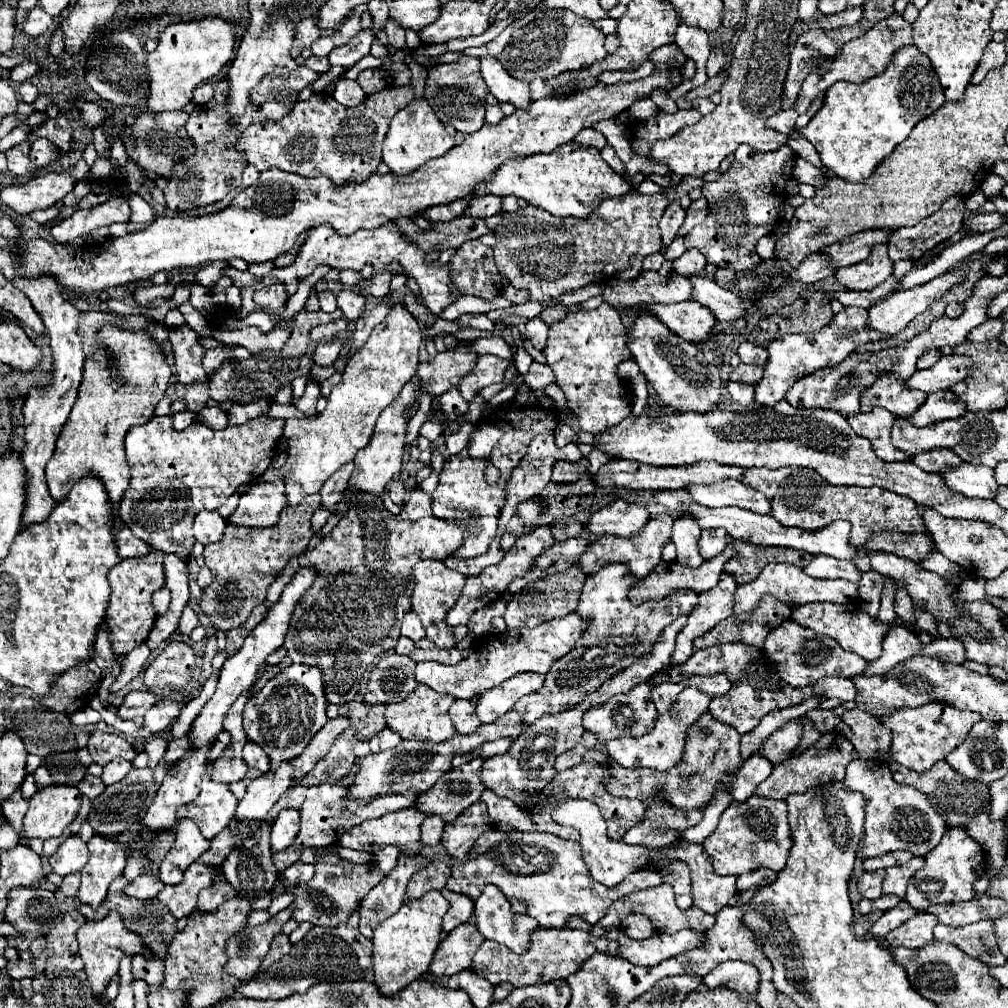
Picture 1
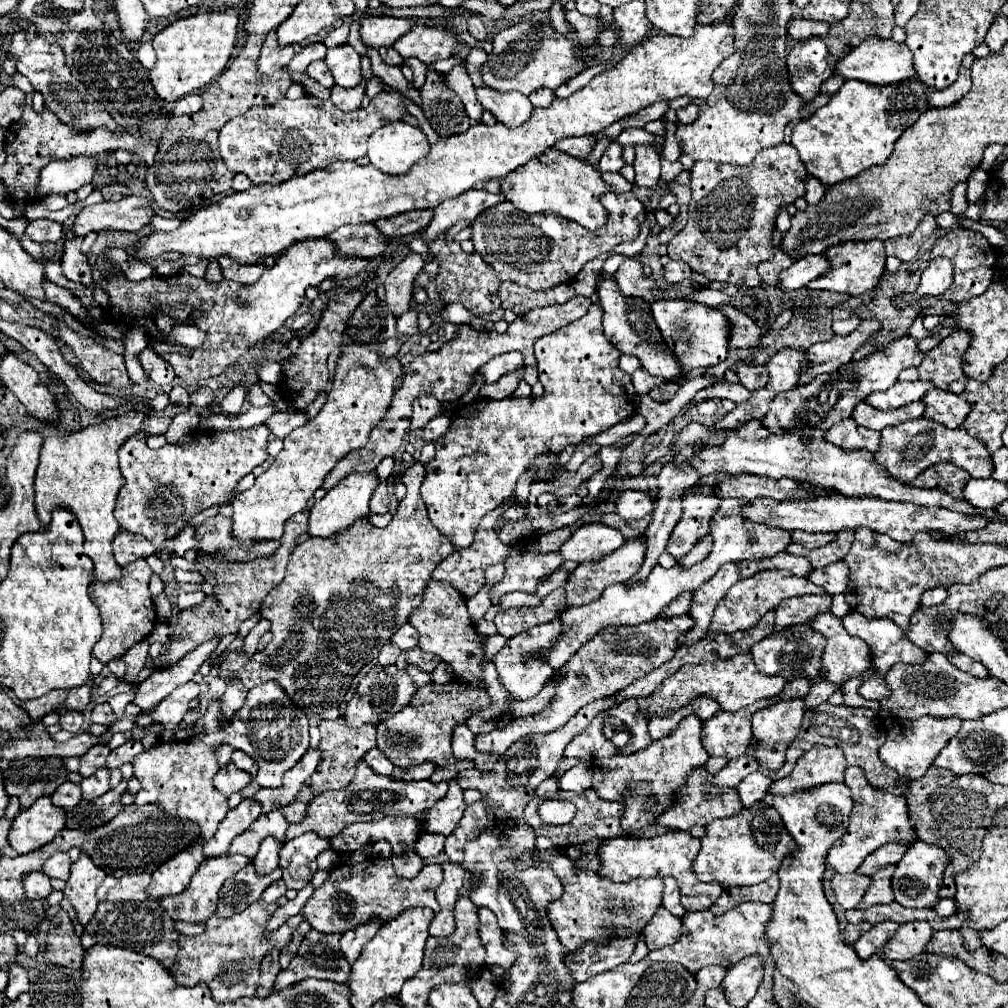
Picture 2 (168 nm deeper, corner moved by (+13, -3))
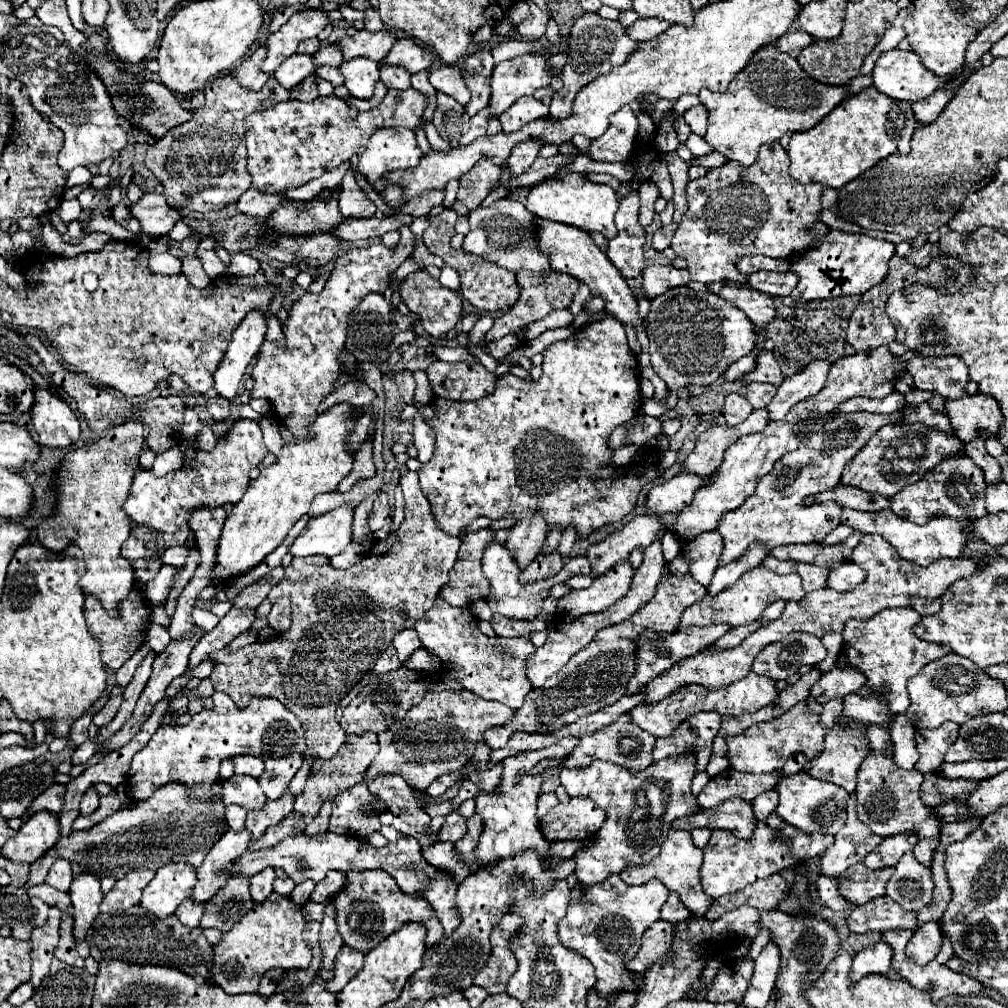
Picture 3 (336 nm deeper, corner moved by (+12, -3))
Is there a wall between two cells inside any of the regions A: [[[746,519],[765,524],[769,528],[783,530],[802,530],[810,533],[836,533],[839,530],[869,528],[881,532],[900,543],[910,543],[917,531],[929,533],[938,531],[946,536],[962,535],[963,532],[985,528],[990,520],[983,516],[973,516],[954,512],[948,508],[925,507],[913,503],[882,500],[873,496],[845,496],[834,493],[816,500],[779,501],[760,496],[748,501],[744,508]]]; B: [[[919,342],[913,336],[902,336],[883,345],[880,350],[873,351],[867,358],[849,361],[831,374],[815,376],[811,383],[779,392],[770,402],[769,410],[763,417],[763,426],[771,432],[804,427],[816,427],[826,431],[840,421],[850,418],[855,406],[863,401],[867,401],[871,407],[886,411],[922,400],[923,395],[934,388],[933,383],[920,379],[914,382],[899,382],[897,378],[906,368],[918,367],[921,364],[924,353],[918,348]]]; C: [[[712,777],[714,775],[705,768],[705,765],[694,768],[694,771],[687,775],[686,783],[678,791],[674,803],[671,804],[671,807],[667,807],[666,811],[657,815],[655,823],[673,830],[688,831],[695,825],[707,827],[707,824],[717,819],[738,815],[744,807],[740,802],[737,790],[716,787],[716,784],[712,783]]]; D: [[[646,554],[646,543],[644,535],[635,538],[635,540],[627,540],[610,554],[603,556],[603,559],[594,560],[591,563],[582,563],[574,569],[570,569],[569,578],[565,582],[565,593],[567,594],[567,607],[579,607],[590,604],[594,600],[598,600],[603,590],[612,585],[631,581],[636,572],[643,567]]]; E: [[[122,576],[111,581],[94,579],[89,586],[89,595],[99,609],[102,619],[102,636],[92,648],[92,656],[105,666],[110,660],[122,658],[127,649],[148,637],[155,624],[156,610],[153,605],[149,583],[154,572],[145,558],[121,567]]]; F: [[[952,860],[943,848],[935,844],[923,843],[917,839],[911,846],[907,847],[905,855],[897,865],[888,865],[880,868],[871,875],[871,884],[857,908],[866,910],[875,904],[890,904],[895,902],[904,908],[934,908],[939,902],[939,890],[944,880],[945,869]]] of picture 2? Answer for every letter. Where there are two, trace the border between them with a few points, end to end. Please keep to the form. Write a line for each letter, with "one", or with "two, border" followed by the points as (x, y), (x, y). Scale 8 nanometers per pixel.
A: one
B: two, border (898, 381), (895, 381), (883, 391), (873, 391), (866, 400)
C: one
D: one
E: one
F: two, border (896, 865), (891, 877), (894, 901)

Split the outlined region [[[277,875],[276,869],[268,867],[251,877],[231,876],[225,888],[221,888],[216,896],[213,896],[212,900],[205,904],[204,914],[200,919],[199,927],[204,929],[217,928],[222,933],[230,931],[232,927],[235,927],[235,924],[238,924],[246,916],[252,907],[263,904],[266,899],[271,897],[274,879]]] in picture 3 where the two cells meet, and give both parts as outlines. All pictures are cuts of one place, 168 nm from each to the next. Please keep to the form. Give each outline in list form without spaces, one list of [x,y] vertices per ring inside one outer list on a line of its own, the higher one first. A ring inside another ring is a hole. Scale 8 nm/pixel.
[[[268,867],[262,872],[249,877],[249,890],[255,905],[263,904],[266,899],[271,897],[274,879],[277,875],[276,869]]]
[[[231,876],[225,888],[205,904],[199,927],[217,928],[226,933],[255,906],[249,890],[249,877]]]

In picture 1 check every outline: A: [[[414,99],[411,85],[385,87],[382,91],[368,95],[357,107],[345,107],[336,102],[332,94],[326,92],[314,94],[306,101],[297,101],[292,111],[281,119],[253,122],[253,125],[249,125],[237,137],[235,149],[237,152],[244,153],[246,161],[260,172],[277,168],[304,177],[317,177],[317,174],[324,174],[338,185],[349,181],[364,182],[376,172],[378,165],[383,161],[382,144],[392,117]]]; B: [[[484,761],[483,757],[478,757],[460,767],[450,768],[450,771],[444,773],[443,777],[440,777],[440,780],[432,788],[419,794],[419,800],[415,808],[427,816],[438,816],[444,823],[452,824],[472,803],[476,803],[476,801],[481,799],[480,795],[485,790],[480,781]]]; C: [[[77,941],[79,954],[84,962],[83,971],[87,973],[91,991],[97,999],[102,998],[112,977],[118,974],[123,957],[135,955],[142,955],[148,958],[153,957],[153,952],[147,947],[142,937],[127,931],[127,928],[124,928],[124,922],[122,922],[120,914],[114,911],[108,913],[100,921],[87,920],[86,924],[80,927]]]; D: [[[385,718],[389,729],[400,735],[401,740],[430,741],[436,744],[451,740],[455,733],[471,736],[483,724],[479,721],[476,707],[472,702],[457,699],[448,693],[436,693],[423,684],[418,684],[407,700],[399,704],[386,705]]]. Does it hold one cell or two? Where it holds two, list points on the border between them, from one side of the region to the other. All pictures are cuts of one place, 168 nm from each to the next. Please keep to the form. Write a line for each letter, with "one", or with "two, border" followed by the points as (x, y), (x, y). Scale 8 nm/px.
A: one
B: one
C: one
D: two, border (457, 699), (447, 710), (447, 715), (457, 732)

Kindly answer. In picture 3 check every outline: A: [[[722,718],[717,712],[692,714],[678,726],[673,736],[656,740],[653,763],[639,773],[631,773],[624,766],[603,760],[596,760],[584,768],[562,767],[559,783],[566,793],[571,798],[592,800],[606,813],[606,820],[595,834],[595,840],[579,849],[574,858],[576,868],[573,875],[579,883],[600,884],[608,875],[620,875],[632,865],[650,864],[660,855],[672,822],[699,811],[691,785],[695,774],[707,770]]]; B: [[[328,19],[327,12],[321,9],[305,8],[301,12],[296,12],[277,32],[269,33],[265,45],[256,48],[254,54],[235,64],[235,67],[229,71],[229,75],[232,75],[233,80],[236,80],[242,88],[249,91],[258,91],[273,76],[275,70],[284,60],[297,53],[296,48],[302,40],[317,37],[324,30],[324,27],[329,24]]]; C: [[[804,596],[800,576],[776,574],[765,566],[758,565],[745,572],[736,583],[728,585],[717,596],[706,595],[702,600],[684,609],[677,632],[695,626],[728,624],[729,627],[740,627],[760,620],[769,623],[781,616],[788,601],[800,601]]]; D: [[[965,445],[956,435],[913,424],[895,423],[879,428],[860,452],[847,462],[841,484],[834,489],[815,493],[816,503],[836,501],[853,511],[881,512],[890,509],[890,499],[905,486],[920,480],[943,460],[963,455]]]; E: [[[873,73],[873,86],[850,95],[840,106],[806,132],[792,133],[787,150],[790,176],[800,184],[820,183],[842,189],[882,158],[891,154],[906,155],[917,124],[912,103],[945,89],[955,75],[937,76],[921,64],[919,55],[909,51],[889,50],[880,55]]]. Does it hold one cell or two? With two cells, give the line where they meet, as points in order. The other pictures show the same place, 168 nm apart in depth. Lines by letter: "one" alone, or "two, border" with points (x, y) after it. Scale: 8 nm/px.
A: two, border (653, 761), (688, 752), (694, 758), (696, 773)
B: two, border (265, 45), (266, 54), (261, 62), (260, 69), (271, 76)
C: two, border (787, 601), (782, 598), (774, 601), (762, 613), (761, 619)
D: two, border (841, 484), (859, 487), (872, 493), (884, 495), (889, 499)
E: two, border (873, 86), (885, 95), (911, 103)

